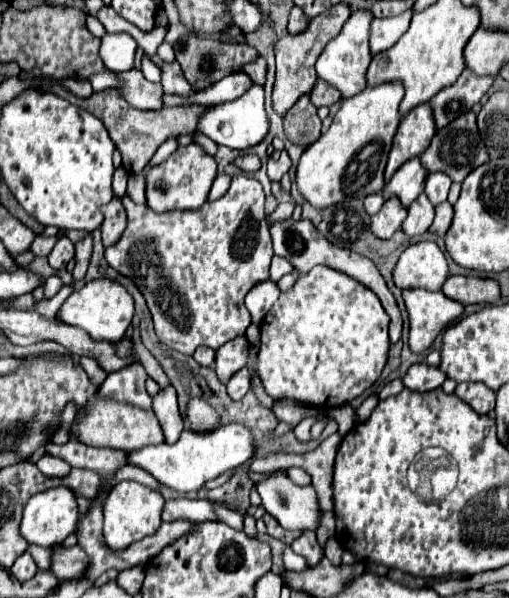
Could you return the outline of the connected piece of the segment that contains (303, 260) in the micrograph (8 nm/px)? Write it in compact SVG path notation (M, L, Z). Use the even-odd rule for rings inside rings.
M288 218L288 220L284 220L284 222L276 222L276 224L270 226L270 234L272 234L272 240L274 240L274 254L286 258L286 260L294 266L294 272L296 272L298 276L304 276L304 274L308 274L314 266L322 264L322 266L330 266L330 268L334 268L334 270L338 270L338 272L342 272L342 274L346 274L346 276L350 276L350 278L354 278L354 280L358 280L360 284L368 286L368 288L380 298L384 310L388 312L388 316L390 316L390 320L392 320L392 322L390 322L390 342L398 342L400 332L402 332L400 310L398 310L396 300L394 300L392 292L388 290L388 286L386 286L382 274L378 272L378 268L374 266L374 262L372 262L370 258L366 258L366 256L362 256L362 254L356 254L356 252L352 252L352 250L346 250L346 248L340 248L340 246L328 242L328 240L314 228L314 224L312 224L310 220L292 220L292 218Z

